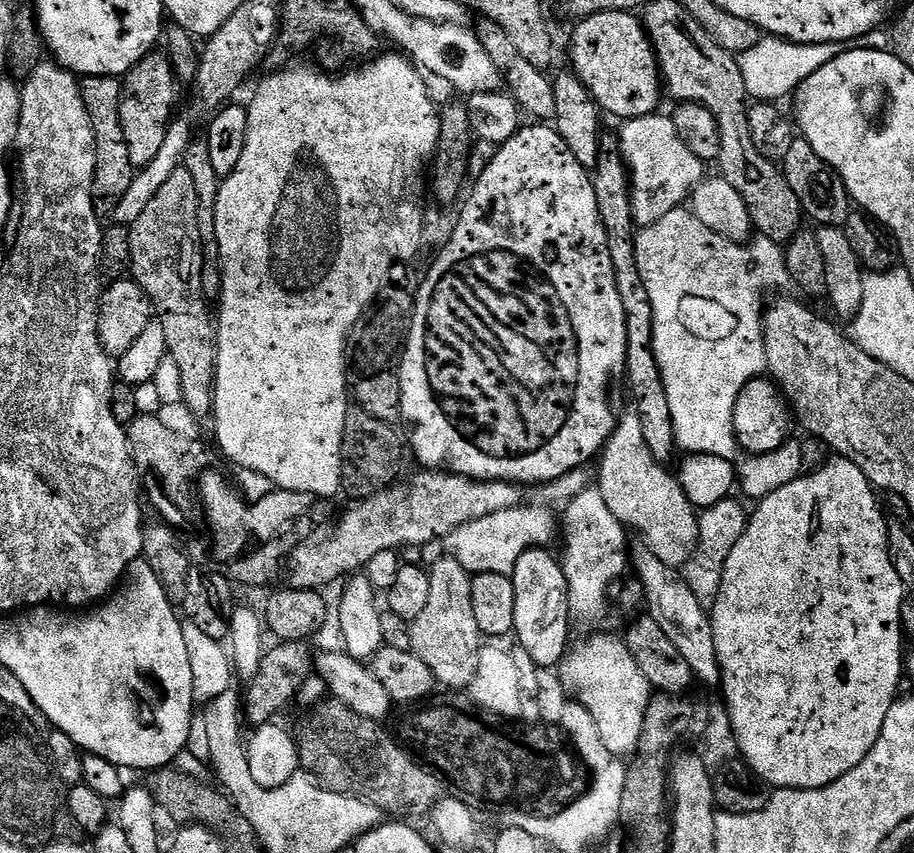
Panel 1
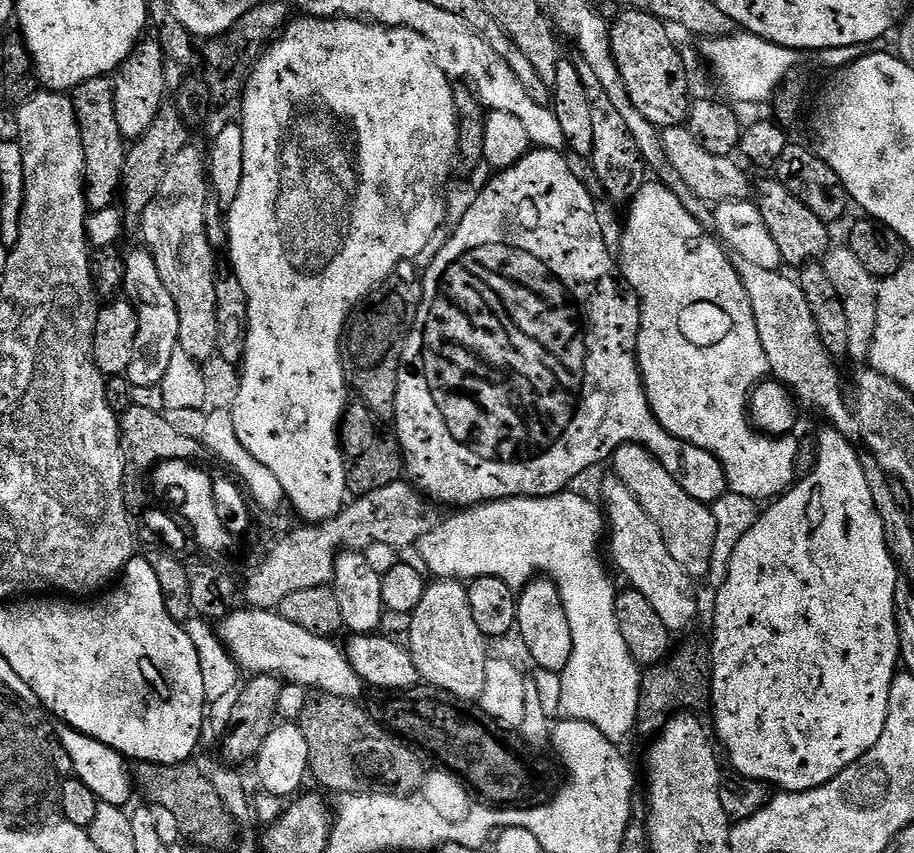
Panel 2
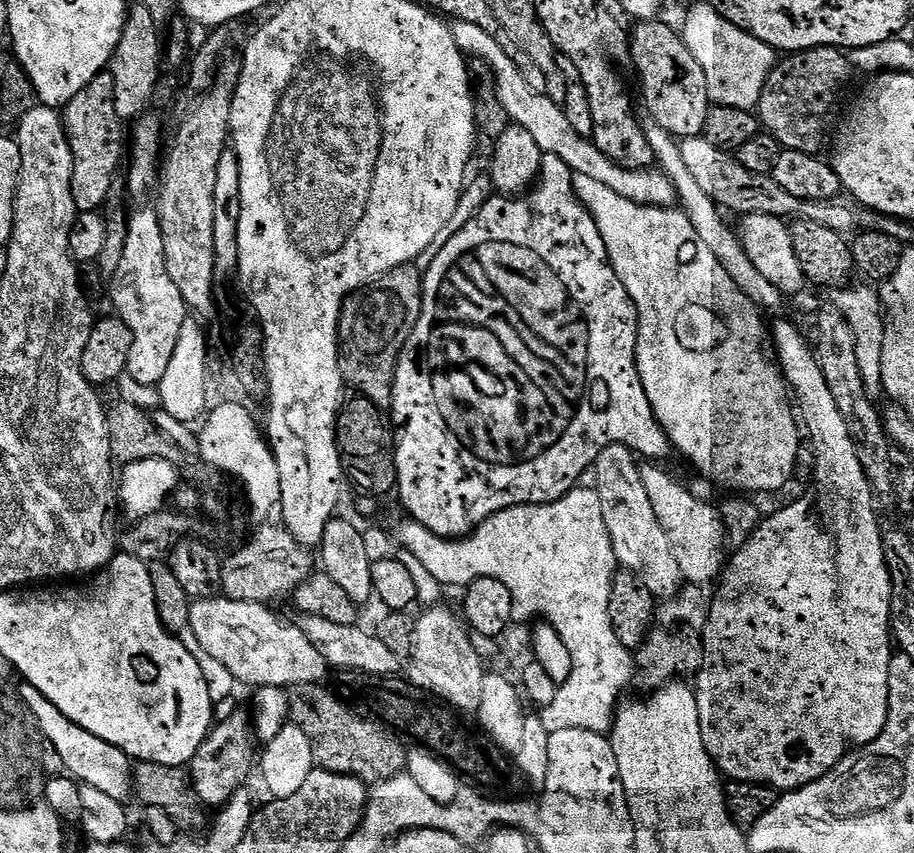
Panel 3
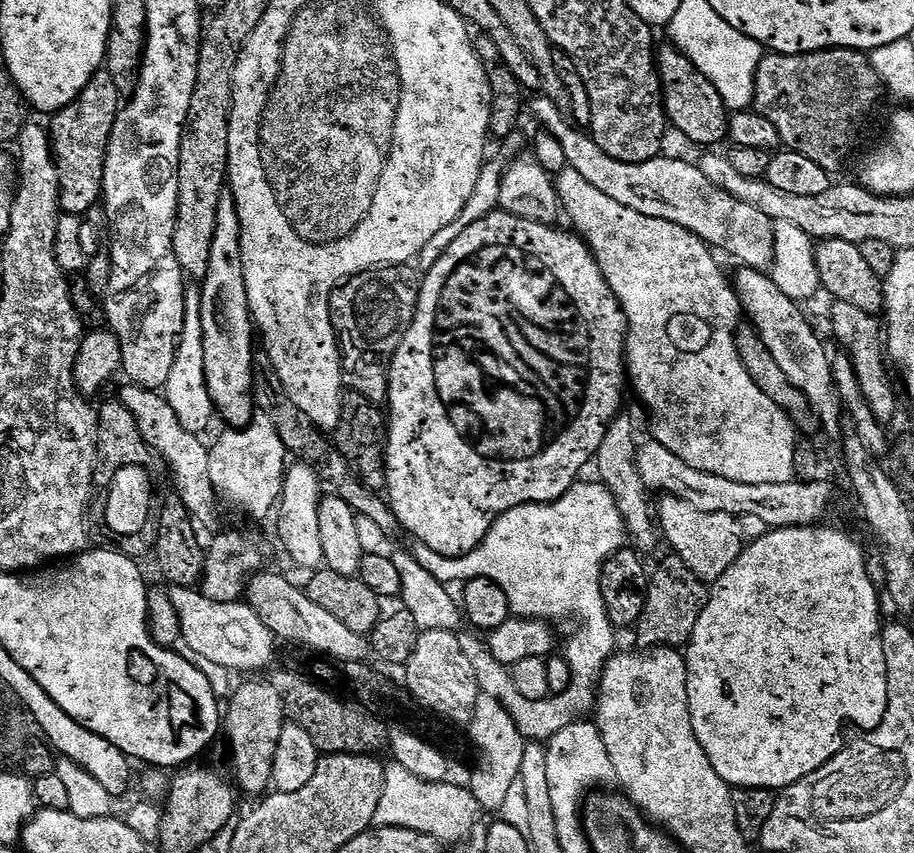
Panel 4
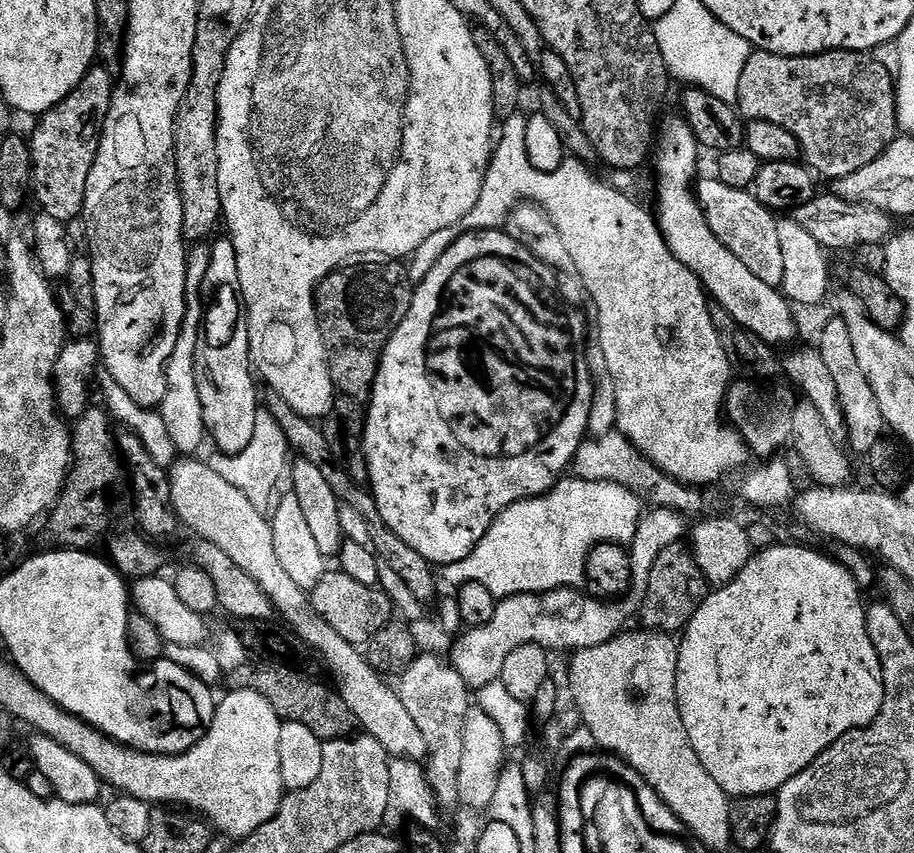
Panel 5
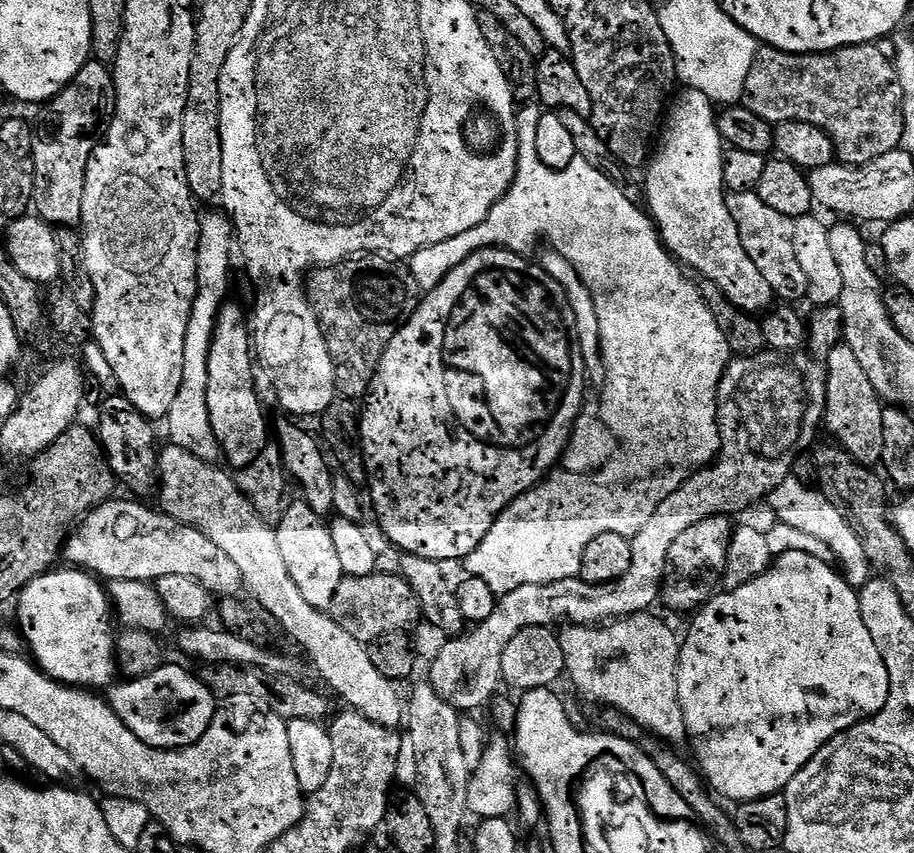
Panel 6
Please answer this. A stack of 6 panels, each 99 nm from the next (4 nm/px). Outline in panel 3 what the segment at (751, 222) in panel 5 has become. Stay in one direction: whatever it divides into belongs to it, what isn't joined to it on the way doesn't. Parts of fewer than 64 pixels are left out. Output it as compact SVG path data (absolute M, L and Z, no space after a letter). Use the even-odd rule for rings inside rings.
M461 20L455 21L451 29L454 42L461 52L469 57L477 56L492 67L490 76L496 81L496 96L502 102L509 121L515 127L527 130L534 137L534 142L538 142L543 155L562 158L562 162L566 162L566 166L572 173L586 174L589 178L602 182L602 186L610 186L614 194L622 194L622 198L630 198L630 202L635 204L652 204L655 208L670 208L677 203L676 186L667 174L655 167L630 169L618 166L613 160L606 158L606 154L602 154L602 150L598 150L598 146L592 143L591 139L578 134L574 127L570 126L561 105L554 103L547 94L535 92L530 90L530 86L526 86L526 78L522 78L518 66L514 66L506 50L502 50L502 46L498 46L498 42L494 42L494 38L486 34L486 30Z

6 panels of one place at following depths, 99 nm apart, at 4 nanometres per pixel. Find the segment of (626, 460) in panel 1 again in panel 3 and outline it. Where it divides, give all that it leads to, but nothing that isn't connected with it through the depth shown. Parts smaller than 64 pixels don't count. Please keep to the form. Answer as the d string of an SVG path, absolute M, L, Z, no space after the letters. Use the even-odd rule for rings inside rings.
M644 462L639 467L647 497L654 508L654 517L658 518L670 540L670 550L681 567L683 579L697 586L708 586L711 580L719 581L726 567L726 535L719 507L694 498L691 487L684 485L683 488L659 463Z

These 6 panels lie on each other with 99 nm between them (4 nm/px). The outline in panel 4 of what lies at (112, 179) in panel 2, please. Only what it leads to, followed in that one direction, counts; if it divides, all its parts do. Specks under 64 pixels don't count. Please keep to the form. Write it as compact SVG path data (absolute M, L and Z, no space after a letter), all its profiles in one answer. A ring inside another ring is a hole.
M107 70L95 72L90 78L90 82L70 102L51 117L50 139L54 145L54 155L56 157L56 169L60 171L60 211L73 218L83 217L83 212L88 212L92 207L99 205L102 200L104 190L104 163L108 157L108 140L114 130L114 122L100 122L102 114L104 118L116 116L122 107L122 97L118 86L114 86L114 78Z

